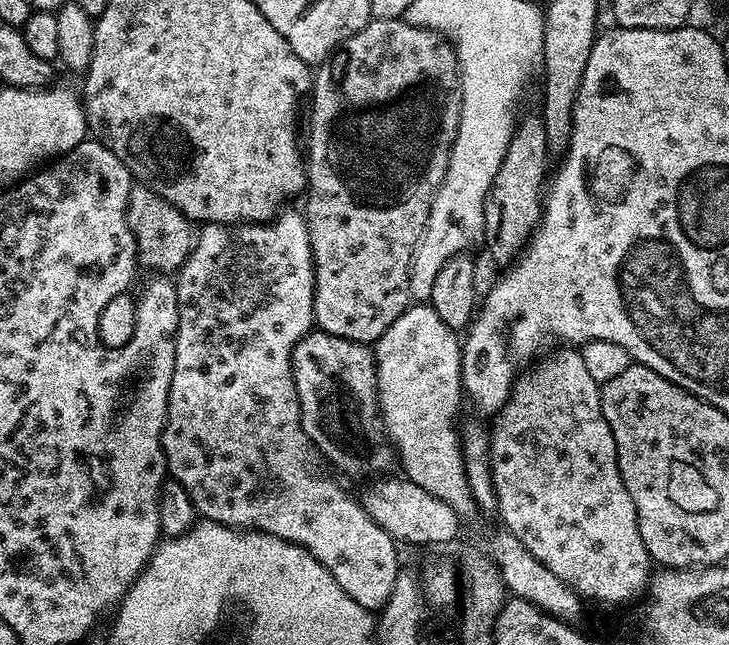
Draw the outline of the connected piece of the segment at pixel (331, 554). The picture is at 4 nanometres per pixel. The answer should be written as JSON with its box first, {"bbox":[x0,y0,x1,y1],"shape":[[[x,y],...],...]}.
{"bbox":[164,211,402,610],"shape":[[[281,211],[275,218],[262,224],[217,224],[205,223],[204,228],[195,233],[192,251],[184,260],[184,265],[174,276],[176,301],[178,302],[178,330],[176,331],[176,349],[174,350],[174,378],[170,378],[170,394],[168,395],[168,421],[164,424],[164,463],[166,472],[190,494],[190,502],[194,502],[197,513],[203,519],[213,520],[216,524],[225,524],[228,528],[255,530],[274,534],[291,544],[307,548],[309,554],[318,558],[326,570],[358,602],[358,606],[369,610],[383,608],[386,598],[390,598],[390,590],[394,590],[394,578],[400,572],[402,561],[396,553],[397,541],[392,539],[374,518],[366,514],[355,495],[347,496],[328,476],[319,476],[304,461],[300,447],[305,447],[306,437],[300,421],[300,395],[294,386],[292,373],[292,351],[297,342],[307,332],[313,331],[314,321],[314,262],[310,250],[310,234],[308,221],[296,212]]]}

